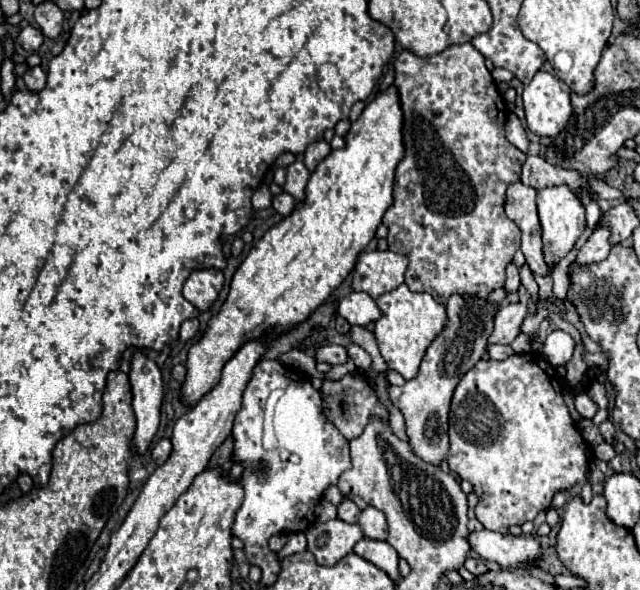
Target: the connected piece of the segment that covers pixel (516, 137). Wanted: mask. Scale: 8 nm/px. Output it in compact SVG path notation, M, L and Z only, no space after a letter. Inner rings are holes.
M509 114L507 122L505 122L505 136L521 152L527 152L529 140L527 140L527 134L525 134L525 130L523 130L523 126L521 126L521 122L519 122L519 118L515 114Z

